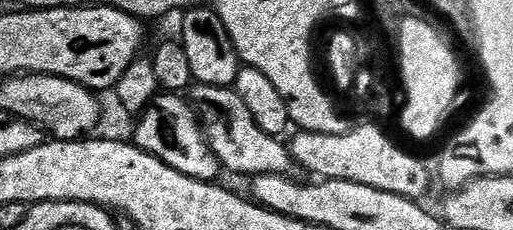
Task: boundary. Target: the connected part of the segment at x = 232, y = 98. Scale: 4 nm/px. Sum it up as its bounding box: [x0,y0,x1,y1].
[193,86,292,178]

